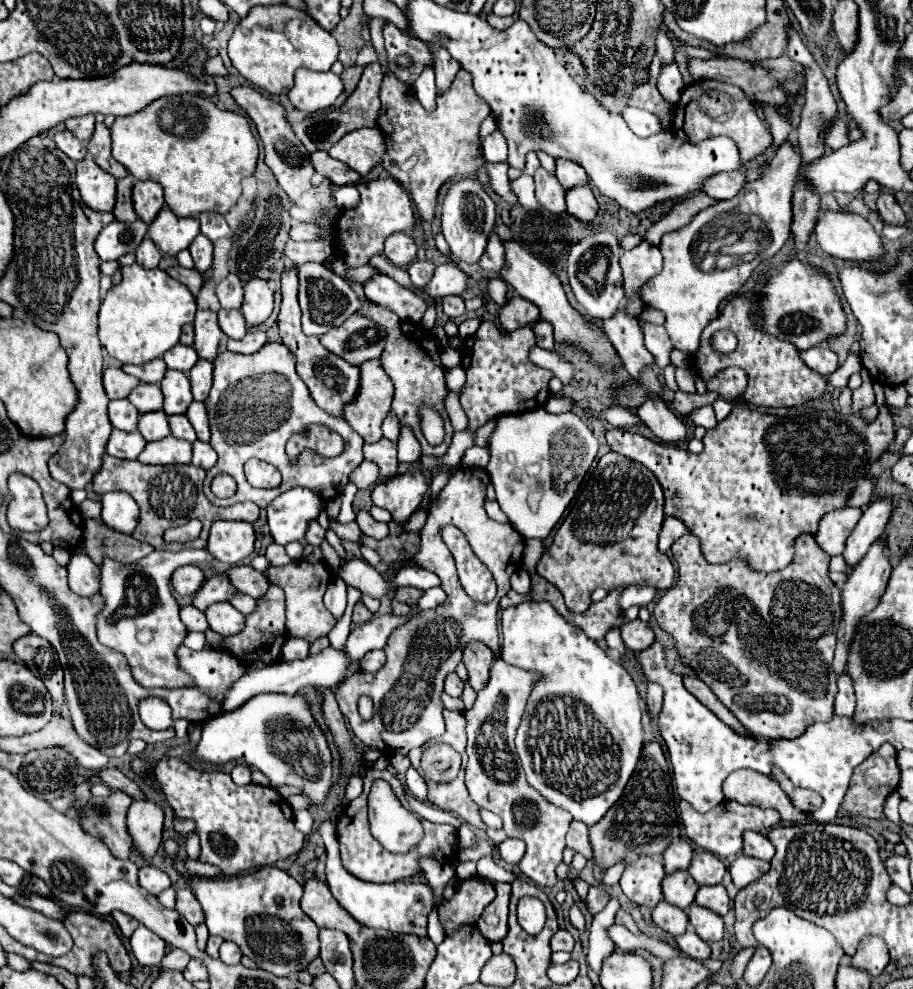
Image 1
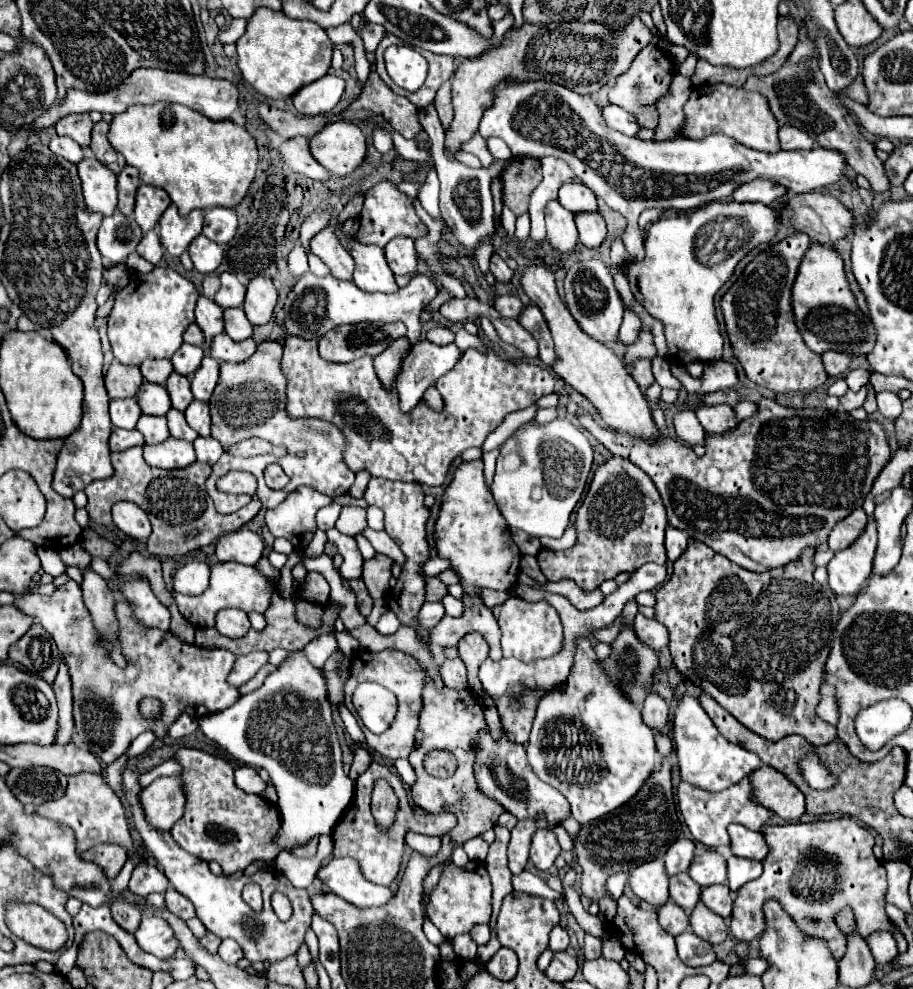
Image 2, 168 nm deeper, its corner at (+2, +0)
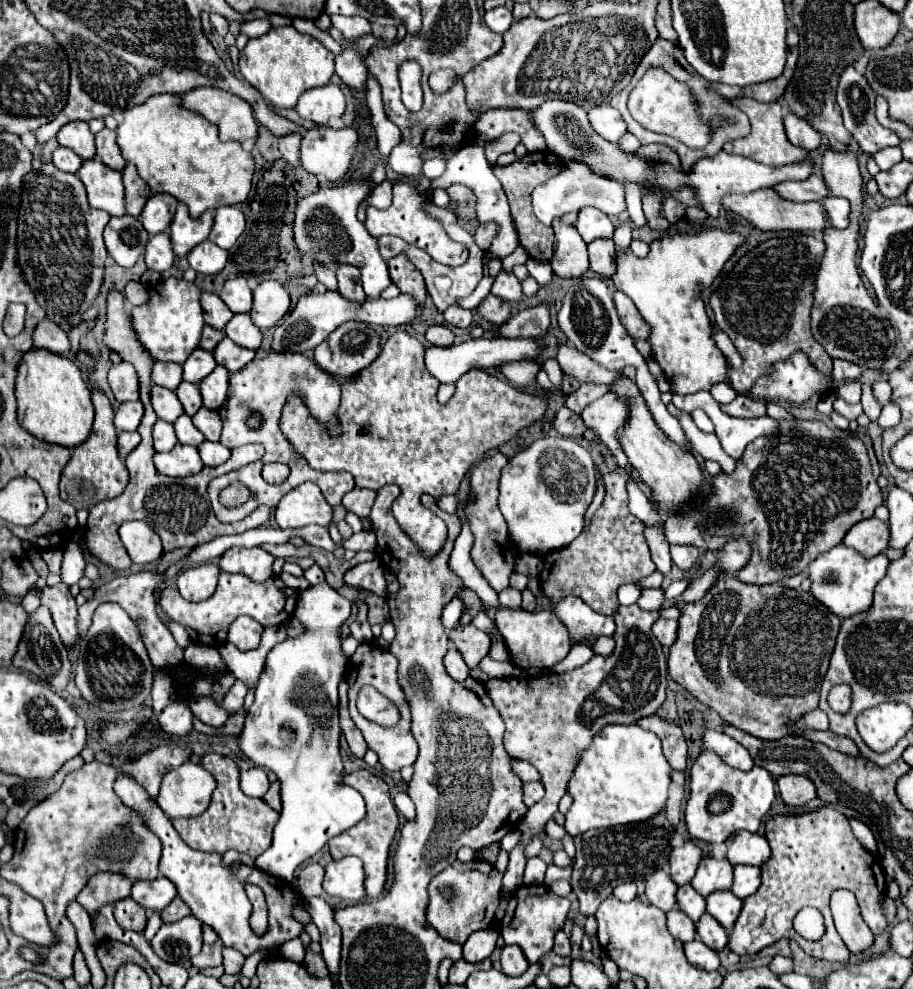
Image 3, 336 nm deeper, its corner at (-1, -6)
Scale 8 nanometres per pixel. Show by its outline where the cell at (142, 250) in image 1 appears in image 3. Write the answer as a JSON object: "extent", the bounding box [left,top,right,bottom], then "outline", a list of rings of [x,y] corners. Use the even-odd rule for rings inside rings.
{"extent":[145,234,175,270],"outline":[[[155,234],[151,236],[151,242],[147,242],[147,250],[145,250],[145,264],[149,270],[169,270],[173,264],[175,256],[171,250],[171,240],[169,236],[163,234]]]}

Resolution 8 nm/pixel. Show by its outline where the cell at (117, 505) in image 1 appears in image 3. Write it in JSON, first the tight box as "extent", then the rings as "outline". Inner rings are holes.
{"extent":[119,522,161,564],"outline":[[[123,522],[119,528],[119,536],[123,546],[127,548],[129,558],[135,564],[147,564],[161,556],[161,538],[159,534],[155,534],[155,530],[151,530],[147,522]]]}

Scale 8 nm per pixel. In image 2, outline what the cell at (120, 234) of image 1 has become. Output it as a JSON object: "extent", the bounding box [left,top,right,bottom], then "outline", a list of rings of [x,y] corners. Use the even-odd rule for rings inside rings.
{"extent":[98,212,142,264],"outline":[[[114,212],[104,218],[98,230],[98,250],[112,264],[126,262],[128,254],[132,254],[142,238],[142,230],[134,218]]]}

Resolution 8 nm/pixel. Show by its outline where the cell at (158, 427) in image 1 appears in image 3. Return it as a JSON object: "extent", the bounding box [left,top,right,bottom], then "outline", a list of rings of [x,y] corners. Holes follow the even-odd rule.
{"extent":[153,420,177,452],"outline":[[[157,420],[155,426],[153,426],[153,444],[155,444],[157,452],[169,452],[177,444],[173,424]]]}

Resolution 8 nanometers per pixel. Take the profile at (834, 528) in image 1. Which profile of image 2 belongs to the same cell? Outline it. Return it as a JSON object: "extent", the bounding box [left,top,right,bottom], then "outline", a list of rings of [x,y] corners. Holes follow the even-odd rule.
{"extent":[828,508,868,552],"outline":[[[858,508],[850,516],[846,516],[844,520],[836,524],[828,537],[829,548],[833,552],[846,549],[864,532],[866,522],[868,522],[868,516],[866,516],[866,512],[862,508]]]}

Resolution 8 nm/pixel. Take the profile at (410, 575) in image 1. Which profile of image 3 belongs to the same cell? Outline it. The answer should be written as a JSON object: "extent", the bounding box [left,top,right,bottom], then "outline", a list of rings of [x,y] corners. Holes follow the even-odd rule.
{"extent":[498,586,522,608],"outline":[[[509,586],[498,594],[499,604],[506,608],[519,608],[522,603],[522,594],[519,590]]]}

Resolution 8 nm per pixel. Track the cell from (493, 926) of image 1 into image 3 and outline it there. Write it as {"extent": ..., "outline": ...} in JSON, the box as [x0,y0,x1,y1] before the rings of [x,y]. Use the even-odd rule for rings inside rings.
{"extent":[463,928,499,962],"outline":[[[487,928],[471,934],[463,946],[463,958],[469,962],[479,962],[489,958],[495,948],[497,936],[499,936],[497,928]]]}

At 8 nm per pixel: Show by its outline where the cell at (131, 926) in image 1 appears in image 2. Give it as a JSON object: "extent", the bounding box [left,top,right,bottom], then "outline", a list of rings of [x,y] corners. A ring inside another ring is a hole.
{"extent":[112,898,142,934],"outline":[[[118,898],[114,904],[112,904],[112,916],[114,920],[130,934],[136,932],[136,928],[140,926],[140,918],[142,918],[142,910],[138,910],[136,904],[128,904],[126,900]]]}

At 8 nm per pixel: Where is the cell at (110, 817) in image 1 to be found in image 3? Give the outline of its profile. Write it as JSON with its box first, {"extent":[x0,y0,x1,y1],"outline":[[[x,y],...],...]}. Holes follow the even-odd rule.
{"extent":[77,872,131,914],"outline":[[[99,872],[89,878],[87,886],[79,892],[77,902],[89,912],[95,914],[103,904],[123,900],[131,894],[131,880],[115,872]]]}

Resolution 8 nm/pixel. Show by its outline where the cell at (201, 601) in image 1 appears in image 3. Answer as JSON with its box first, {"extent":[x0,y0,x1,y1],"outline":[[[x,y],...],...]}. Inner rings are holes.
{"extent":[159,572,295,648],"outline":[[[221,572],[217,590],[215,590],[215,594],[211,598],[207,598],[203,602],[187,602],[185,598],[181,598],[181,594],[179,594],[179,590],[175,586],[167,586],[161,592],[159,604],[161,604],[163,612],[169,618],[177,620],[179,624],[183,624],[187,628],[187,632],[191,636],[191,642],[219,648],[227,640],[227,628],[237,616],[241,616],[241,614],[251,616],[263,626],[281,624],[291,616],[291,606],[295,604],[295,596],[289,598],[287,586],[277,576],[273,576],[267,582],[255,584],[255,582],[251,582],[251,578],[245,578],[243,574]]]}

